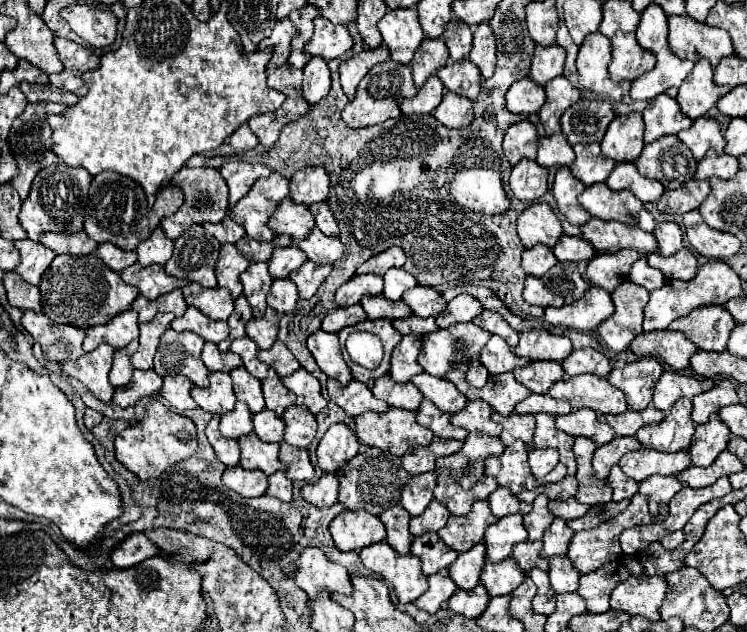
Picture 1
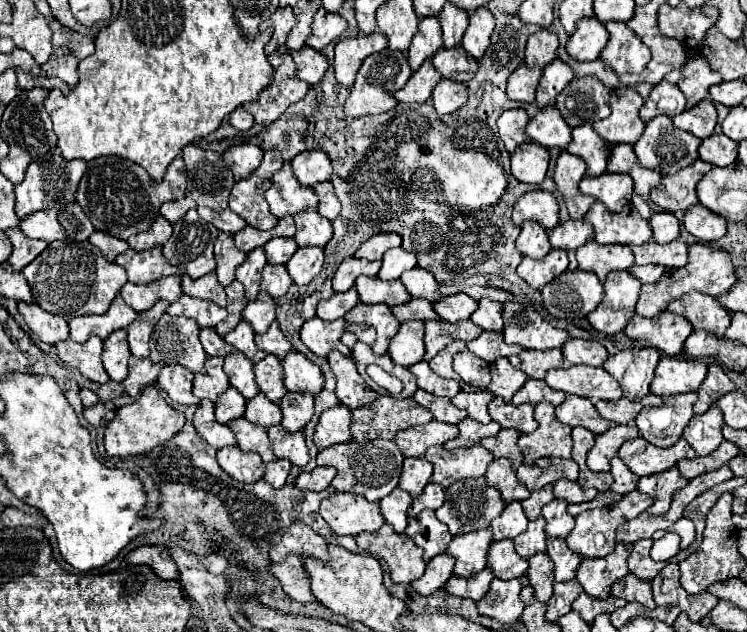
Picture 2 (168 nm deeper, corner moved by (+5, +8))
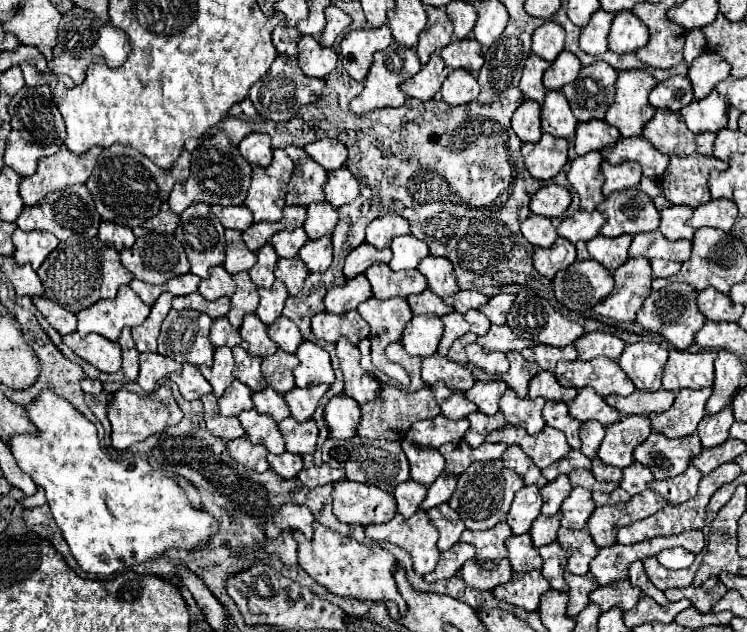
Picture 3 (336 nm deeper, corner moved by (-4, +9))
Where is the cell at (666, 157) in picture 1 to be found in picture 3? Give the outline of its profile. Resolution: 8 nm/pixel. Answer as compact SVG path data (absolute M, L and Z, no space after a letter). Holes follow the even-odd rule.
M656 109L652 121L644 127L644 137L662 153L676 157L690 157L692 153L712 155L714 133L692 133L682 115L668 109Z

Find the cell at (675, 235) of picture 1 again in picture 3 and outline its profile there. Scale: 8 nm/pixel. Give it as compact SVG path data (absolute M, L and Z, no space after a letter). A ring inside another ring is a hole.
M674 205L668 209L660 211L662 223L660 223L660 233L666 239L678 241L678 239L692 239L694 237L694 229L690 227L690 217L692 217L692 209L686 205Z

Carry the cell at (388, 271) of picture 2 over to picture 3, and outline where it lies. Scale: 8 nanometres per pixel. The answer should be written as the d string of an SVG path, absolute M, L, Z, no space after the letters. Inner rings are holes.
M412 235L396 237L392 241L392 271L404 271L404 269L416 269L418 263L428 255L428 245Z

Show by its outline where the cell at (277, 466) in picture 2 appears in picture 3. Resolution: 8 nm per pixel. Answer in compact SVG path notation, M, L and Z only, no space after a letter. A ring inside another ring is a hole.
M282 453L282 455L268 455L268 463L270 467L284 479L292 479L298 475L298 471L302 469L302 457L294 455L294 453Z

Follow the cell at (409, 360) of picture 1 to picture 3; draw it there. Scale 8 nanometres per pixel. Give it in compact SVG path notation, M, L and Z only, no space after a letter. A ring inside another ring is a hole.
M418 315L414 317L402 335L402 345L408 355L430 357L436 353L436 345L442 337L444 325L438 315Z

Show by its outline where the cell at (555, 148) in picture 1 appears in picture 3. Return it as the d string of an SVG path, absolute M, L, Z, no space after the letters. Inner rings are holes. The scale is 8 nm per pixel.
M548 91L542 105L542 131L554 137L570 139L576 131L576 117L570 111L570 105L562 91Z

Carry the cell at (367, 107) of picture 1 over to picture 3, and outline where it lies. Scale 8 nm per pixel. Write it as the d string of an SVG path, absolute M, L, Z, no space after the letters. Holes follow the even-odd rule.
M392 43L388 49L376 51L374 53L374 63L372 63L368 75L366 75L366 81L364 81L364 91L350 101L350 111L358 113L358 115L364 115L364 113L370 113L374 109L404 105L406 95L400 91L400 83L414 77L418 71L420 71L420 61L416 57L416 51L410 49L410 47Z

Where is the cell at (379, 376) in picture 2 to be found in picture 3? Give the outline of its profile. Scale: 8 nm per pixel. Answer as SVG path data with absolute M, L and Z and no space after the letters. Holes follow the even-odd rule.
M370 297L368 301L358 305L358 313L362 319L370 325L370 343L372 343L372 363L386 373L390 379L394 379L398 385L408 387L410 377L408 373L396 365L390 363L384 355L384 349L388 343L400 341L404 327L414 317L410 311L410 305L406 299L392 297L388 301L380 301Z

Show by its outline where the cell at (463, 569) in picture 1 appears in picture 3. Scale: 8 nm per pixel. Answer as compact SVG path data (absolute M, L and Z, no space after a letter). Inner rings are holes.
M498 523L486 531L464 531L460 541L476 547L476 561L500 561L506 557L504 541L512 535L506 523Z

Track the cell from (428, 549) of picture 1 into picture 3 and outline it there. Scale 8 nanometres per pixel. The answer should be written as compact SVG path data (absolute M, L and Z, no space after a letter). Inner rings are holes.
M448 503L438 505L438 507L434 507L434 509L426 511L426 513L428 513L430 521L434 523L434 527L438 529L438 533L440 533L438 551L440 551L440 553L442 553L442 551L448 551L452 545L458 543L462 531L466 529L464 523L462 523L460 517L450 509Z

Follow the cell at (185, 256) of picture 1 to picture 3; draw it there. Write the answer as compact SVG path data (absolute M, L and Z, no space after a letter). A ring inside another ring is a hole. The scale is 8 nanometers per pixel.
M206 203L192 205L180 215L174 237L184 245L192 273L200 279L208 277L210 267L224 263L224 227Z

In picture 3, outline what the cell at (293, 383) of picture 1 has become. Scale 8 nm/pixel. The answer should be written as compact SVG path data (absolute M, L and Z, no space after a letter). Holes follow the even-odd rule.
M302 341L302 345L296 351L296 357L300 359L298 367L294 369L296 385L298 387L310 387L310 385L332 385L334 383L334 371L330 365L328 353L310 341Z

